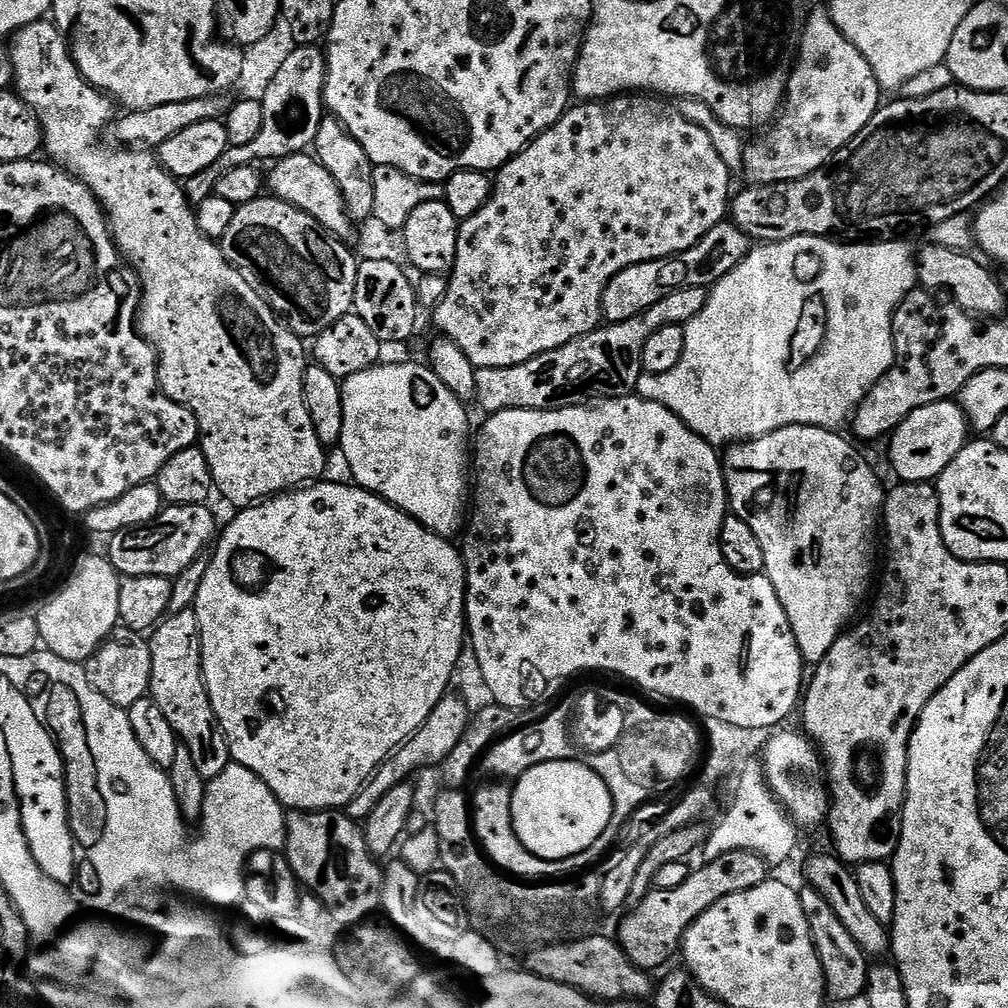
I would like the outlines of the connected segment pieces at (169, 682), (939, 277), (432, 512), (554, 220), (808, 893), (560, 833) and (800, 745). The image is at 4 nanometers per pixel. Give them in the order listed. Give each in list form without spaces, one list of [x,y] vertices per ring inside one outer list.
[[[190,607],[162,624],[159,625],[160,633],[156,637],[152,636],[150,640],[152,647],[150,695],[158,698],[162,710],[170,714],[173,724],[186,734],[186,738],[190,738],[198,770],[209,776],[222,770],[222,766],[226,766],[230,753],[224,737],[224,728],[208,696],[208,687],[204,685],[204,671],[200,665],[200,656],[204,652],[200,616],[196,613],[195,607]]]
[[[928,244],[921,250],[920,256],[918,252],[915,261],[919,283],[933,293],[947,294],[953,304],[977,318],[999,318],[1005,315],[1004,290],[992,277],[991,270],[983,268],[974,257],[967,256],[964,253],[967,251],[945,244]]]
[[[378,363],[342,381],[342,438],[338,452],[344,455],[352,471],[351,479],[359,487],[401,508],[434,534],[459,537],[466,524],[466,501],[470,496],[470,432],[468,436],[468,412],[464,408],[465,401],[450,394],[427,363]]]
[[[621,94],[607,100],[580,102],[569,107],[558,123],[529,142],[513,160],[506,161],[498,169],[494,176],[491,198],[482,206],[482,210],[478,210],[478,214],[461,223],[458,254],[448,276],[446,298],[434,310],[437,326],[444,331],[441,333],[447,339],[459,346],[466,358],[470,358],[476,369],[518,366],[530,362],[530,358],[574,342],[579,336],[585,336],[601,327],[602,294],[619,272],[635,264],[648,264],[651,260],[678,256],[690,250],[690,246],[698,243],[711,228],[722,223],[730,208],[728,176],[730,169],[726,162],[722,162],[718,150],[714,150],[710,134],[706,134],[706,130],[702,130],[694,122],[682,118],[675,103],[667,99],[657,98],[652,94]]]
[[[804,886],[799,889],[802,910],[806,913],[806,922],[812,931],[812,941],[816,947],[816,953],[820,959],[820,965],[824,971],[824,990],[829,1001],[837,1000],[837,1005],[844,1005],[847,1000],[853,1000],[865,995],[868,987],[869,957],[850,938],[850,930],[842,926],[842,918],[834,914],[830,902],[818,894],[818,890]]]
[[[555,760],[554,762],[542,762],[538,766],[534,766],[532,769],[526,770],[515,781],[512,788],[512,825],[514,830],[518,834],[518,838],[522,842],[522,846],[526,846],[526,850],[530,850],[530,854],[534,854],[538,858],[543,860],[564,860],[574,855],[580,855],[587,850],[588,847],[592,847],[594,842],[598,838],[602,837],[602,832],[606,830],[610,824],[610,818],[612,814],[612,795],[610,790],[606,786],[606,782],[602,782],[602,778],[592,768],[587,768],[584,764],[579,764],[577,760]]]
[[[784,731],[772,734],[767,744],[763,745],[764,780],[798,829],[816,828],[819,824],[821,827],[830,807],[830,789],[826,783],[823,759],[803,731]]]

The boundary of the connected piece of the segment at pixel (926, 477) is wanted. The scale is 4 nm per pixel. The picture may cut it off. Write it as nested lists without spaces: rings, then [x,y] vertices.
[[[955,399],[930,402],[930,406],[914,410],[890,433],[887,441],[888,460],[896,471],[895,479],[905,484],[927,484],[939,480],[942,470],[958,458],[969,440],[968,419]]]

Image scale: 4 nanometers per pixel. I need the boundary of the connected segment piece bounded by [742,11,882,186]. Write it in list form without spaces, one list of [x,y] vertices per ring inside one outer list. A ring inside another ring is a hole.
[[[809,11],[798,36],[798,59],[788,78],[788,90],[782,111],[775,117],[771,127],[764,130],[769,132],[761,131],[757,140],[744,144],[742,173],[748,179],[745,181],[752,186],[781,184],[809,176],[814,170],[827,164],[831,156],[842,150],[846,142],[850,142],[864,129],[866,122],[874,118],[881,103],[882,89],[874,78],[874,70],[870,70],[870,62],[866,62],[862,53],[840,33],[827,11]]]

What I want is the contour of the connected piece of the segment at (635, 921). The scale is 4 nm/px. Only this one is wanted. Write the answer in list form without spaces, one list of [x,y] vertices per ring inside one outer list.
[[[734,850],[733,853],[724,854],[701,867],[697,872],[696,869],[689,871],[686,882],[682,882],[682,886],[674,890],[656,888],[649,892],[621,922],[618,943],[630,962],[645,970],[662,967],[675,952],[677,955],[681,951],[686,930],[698,917],[706,914],[706,910],[714,906],[714,902],[742,890],[762,886],[770,879],[770,867],[763,857],[746,850]]]

